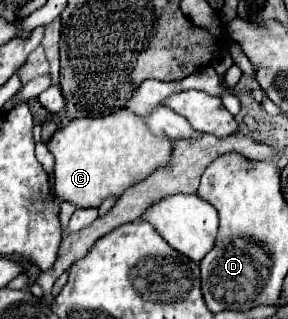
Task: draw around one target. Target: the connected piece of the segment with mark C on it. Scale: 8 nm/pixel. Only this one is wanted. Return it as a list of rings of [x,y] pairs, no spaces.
[[[119,110],[109,116],[99,118],[75,118],[65,128],[57,130],[53,138],[49,140],[47,148],[55,156],[55,194],[57,198],[71,202],[77,208],[99,208],[105,198],[121,198],[121,194],[135,186],[137,182],[143,182],[147,176],[151,176],[155,170],[167,168],[173,154],[173,144],[169,138],[159,138],[151,134],[145,120],[131,110]]]

